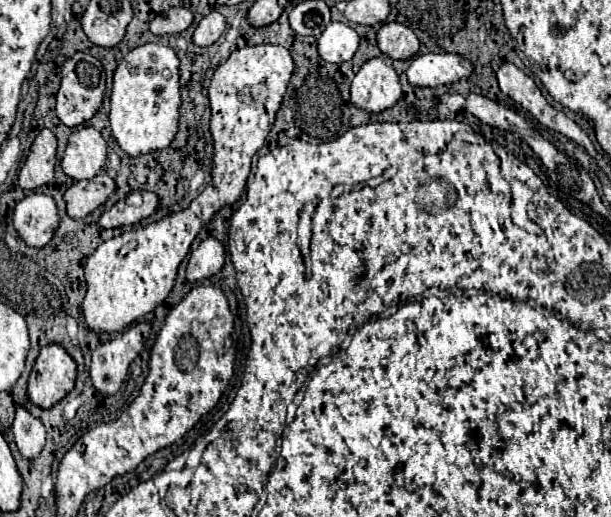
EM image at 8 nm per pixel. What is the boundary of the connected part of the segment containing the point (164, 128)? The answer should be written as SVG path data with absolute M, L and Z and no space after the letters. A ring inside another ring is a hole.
M158 42L130 50L114 72L114 88L110 96L110 126L120 148L130 158L168 148L178 134L180 106L180 60L176 52Z

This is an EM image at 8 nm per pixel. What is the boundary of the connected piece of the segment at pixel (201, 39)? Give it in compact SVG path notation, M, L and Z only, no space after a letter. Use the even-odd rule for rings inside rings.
M210 12L200 20L192 40L198 46L212 46L222 36L224 30L226 30L226 18L220 12Z

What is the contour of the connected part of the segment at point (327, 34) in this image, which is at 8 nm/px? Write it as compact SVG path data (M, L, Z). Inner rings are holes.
M330 22L318 38L318 52L326 62L348 62L358 50L360 36L358 32L344 22Z

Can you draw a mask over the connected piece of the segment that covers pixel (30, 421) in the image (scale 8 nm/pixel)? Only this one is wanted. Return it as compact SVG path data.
M24 406L16 408L16 418L12 422L12 434L16 438L16 446L20 454L28 460L36 458L40 450L44 448L44 426Z

